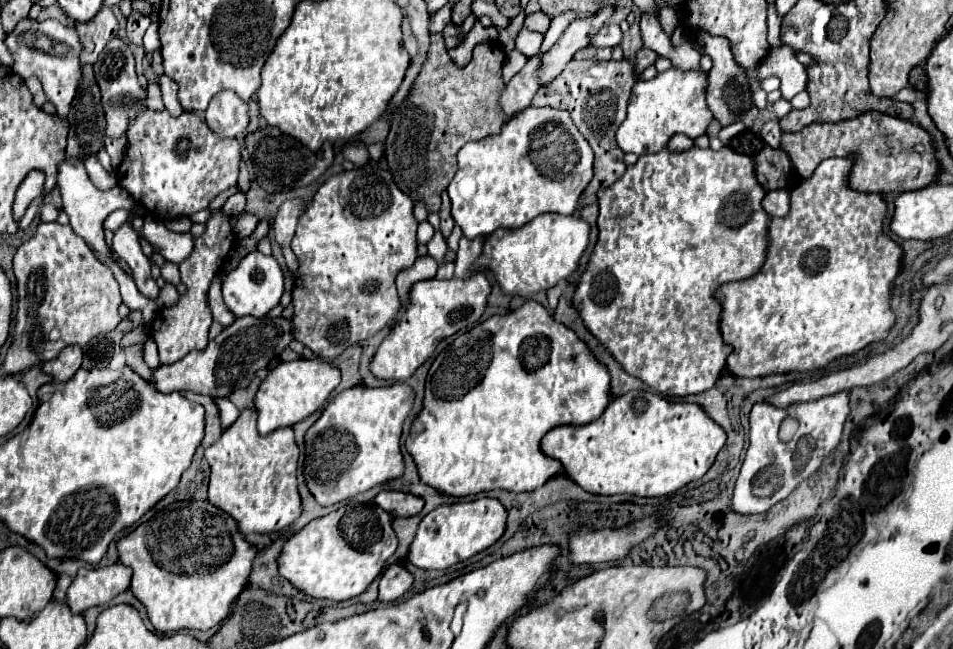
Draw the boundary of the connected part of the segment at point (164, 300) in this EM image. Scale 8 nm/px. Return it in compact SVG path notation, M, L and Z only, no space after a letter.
M165 283L165 287L159 291L159 297L155 301L157 301L159 309L163 309L163 307L171 307L173 303L177 303L177 299L179 299L177 289L171 283Z

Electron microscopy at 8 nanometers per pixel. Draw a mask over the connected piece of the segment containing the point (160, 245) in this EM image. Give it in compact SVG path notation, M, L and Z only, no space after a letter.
M155 215L145 217L141 233L153 233L153 239L157 239L157 253L165 255L165 261L171 263L181 263L193 249L193 237L189 233L169 231Z

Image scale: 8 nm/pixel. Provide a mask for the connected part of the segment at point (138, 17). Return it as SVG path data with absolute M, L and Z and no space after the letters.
M133 11L127 19L127 37L129 37L129 41L135 43L135 45L143 45L143 33L147 31L149 23L151 23L149 17Z

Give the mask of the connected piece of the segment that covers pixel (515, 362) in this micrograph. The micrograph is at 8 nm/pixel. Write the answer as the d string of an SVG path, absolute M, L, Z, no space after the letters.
M533 299L525 301L519 309L511 311L511 313L507 313L503 317L501 315L489 317L487 321L479 323L477 327L457 335L443 351L439 351L435 355L435 359L431 363L431 369L429 369L429 375L427 375L427 383L425 383L423 409L415 417L413 425L411 425L411 431L409 431L409 437L405 441L407 451L411 453L411 457L413 457L415 465L417 465L421 481L431 485L433 489L445 493L445 495L467 497L467 495L477 495L481 491L493 491L493 489L505 489L505 491L515 491L515 493L519 493L519 491L535 491L547 479L551 479L553 475L561 473L561 463L541 453L539 443L541 443L543 435L547 431L551 431L553 427L559 427L559 425L585 425L585 423L591 423L591 421L599 419L601 413L605 411L609 399L611 399L609 379L611 377L609 377L605 365L601 365L593 357L589 347L569 327L565 327L563 323L557 323L539 301L533 301Z

